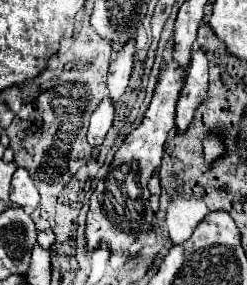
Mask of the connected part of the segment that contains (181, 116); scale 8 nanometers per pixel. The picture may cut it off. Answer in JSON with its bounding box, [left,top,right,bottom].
[176,49,208,133]

